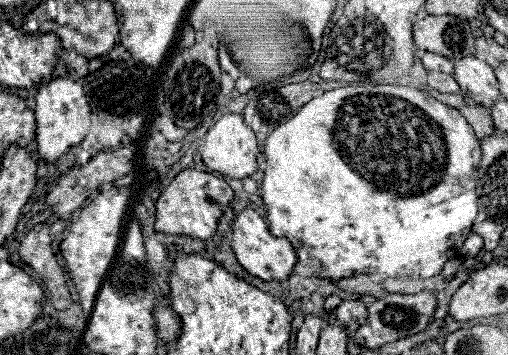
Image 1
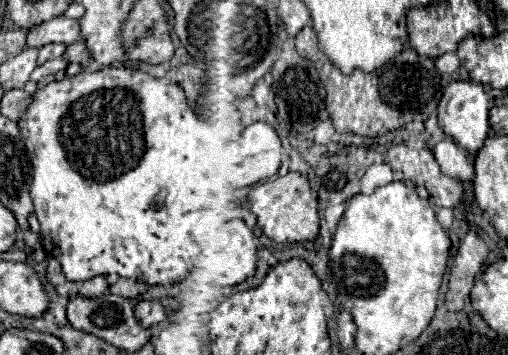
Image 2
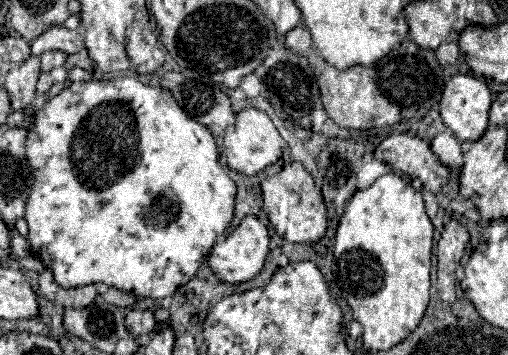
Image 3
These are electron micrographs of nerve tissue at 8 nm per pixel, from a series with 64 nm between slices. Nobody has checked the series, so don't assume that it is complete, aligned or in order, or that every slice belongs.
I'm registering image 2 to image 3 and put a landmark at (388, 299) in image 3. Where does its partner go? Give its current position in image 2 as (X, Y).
(387, 303)

